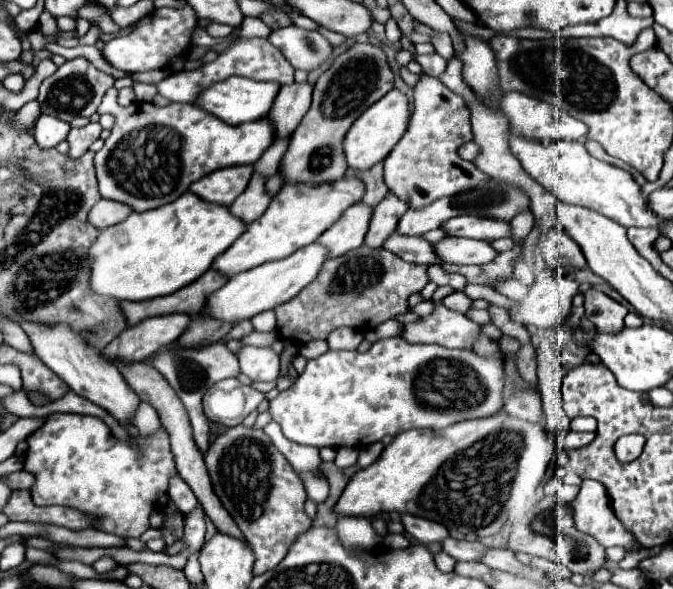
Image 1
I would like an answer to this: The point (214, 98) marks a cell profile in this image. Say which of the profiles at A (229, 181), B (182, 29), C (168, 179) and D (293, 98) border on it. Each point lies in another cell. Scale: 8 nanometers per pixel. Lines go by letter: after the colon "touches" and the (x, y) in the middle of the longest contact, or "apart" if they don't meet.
A: apart
B: apart
C: touches (224, 121)
D: touches (273, 100)

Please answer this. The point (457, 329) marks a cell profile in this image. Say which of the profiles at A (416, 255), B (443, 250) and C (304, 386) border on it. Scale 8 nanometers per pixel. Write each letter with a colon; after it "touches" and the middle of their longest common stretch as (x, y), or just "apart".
A: apart
B: apart
C: touches (434, 343)

